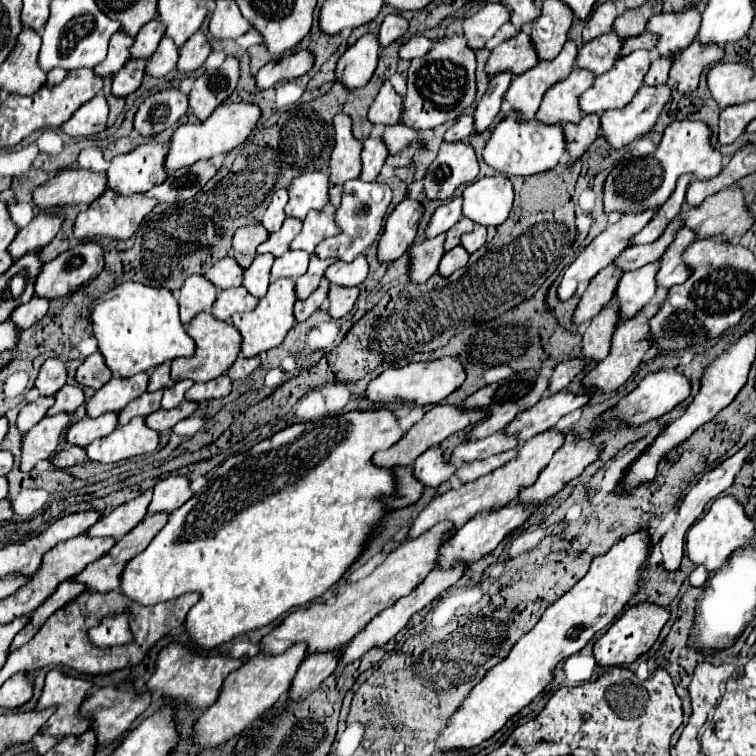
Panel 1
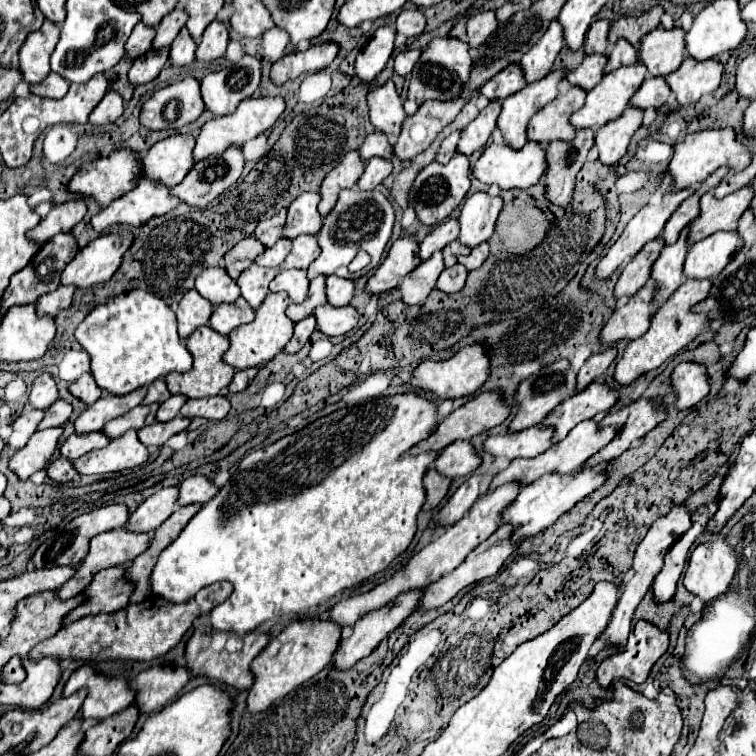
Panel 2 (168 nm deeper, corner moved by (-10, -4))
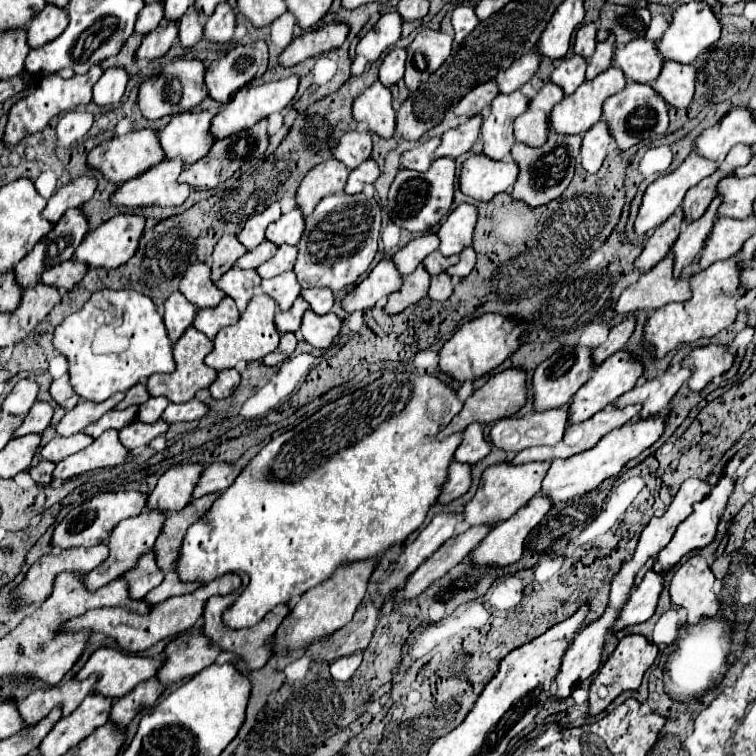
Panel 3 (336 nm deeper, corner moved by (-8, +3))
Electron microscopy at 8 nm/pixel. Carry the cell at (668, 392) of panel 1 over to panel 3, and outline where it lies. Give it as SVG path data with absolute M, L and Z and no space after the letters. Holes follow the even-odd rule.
M708 344L702 348L694 348L684 360L682 366L692 370L688 380L690 390L702 390L714 376L722 376L734 364L734 352L730 352L724 344Z

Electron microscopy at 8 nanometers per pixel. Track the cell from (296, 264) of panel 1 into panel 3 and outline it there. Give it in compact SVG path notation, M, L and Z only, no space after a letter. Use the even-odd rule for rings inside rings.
M286 272L282 276L262 280L262 292L268 294L276 302L280 312L286 312L286 310L290 310L292 302L298 298L300 284L292 272Z

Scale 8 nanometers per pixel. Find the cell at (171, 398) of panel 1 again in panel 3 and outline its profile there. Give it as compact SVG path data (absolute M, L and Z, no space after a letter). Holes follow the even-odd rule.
M148 398L144 404L138 406L138 414L136 414L136 420L138 422L156 422L160 420L160 414L164 412L164 408L168 406L168 400L166 398Z

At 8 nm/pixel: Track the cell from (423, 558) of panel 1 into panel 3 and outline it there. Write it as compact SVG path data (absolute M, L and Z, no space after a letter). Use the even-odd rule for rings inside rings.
M550 460L546 462L528 462L528 464L510 464L510 462L498 462L486 468L478 492L472 498L472 502L466 504L464 508L464 520L470 526L478 526L478 524L498 524L508 520L512 514L516 514L530 498L534 498L540 488L542 488L542 480L550 468Z

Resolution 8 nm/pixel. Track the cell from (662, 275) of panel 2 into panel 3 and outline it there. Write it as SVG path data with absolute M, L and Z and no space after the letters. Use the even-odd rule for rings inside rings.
M716 198L714 204L710 204L710 208L706 210L704 216L700 216L698 220L686 224L686 228L680 232L678 240L674 242L674 248L672 248L672 254L674 254L674 272L680 274L682 268L686 264L690 264L698 254L700 250L704 248L710 232L712 232L712 226L718 218L718 206L722 204L722 198Z

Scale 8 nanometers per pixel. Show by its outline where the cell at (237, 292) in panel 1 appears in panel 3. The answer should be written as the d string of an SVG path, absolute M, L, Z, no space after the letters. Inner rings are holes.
M226 296L216 308L212 308L212 310L208 310L208 308L206 310L198 310L192 326L212 340L220 328L234 324L238 320L238 316L240 316L240 312L234 308L234 300L230 300Z

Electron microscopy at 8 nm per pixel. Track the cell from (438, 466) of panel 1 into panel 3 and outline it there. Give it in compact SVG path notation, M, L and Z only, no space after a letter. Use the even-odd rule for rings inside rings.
M478 422L470 424L464 430L464 440L454 454L454 460L476 464L478 460L482 460L488 454L490 454L490 442L484 440L484 426L478 424Z

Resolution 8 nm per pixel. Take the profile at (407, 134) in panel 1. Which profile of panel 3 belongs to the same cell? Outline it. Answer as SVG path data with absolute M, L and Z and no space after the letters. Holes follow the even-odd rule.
M352 130L352 132L346 132L346 136L342 136L338 140L336 148L332 150L332 156L336 160L340 160L348 170L354 170L366 158L370 158L370 152L372 152L372 136L370 136L370 132Z

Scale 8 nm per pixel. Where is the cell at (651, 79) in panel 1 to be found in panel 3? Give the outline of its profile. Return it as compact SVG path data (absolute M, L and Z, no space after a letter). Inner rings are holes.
M626 84L626 88L614 96L610 96L602 106L602 120L608 126L610 136L614 138L618 150L628 150L636 144L650 142L652 136L662 136L668 128L668 106L654 96L648 84Z

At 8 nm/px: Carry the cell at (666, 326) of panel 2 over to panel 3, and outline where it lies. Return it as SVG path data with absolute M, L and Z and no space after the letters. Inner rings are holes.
M728 258L718 264L712 264L710 268L698 272L692 276L692 300L678 304L670 302L662 308L658 308L644 326L644 340L654 344L656 358L664 358L670 350L678 348L680 344L690 344L698 338L710 338L718 334L720 330L728 328L738 314L736 302L746 294L746 288L740 284L738 274L738 258Z

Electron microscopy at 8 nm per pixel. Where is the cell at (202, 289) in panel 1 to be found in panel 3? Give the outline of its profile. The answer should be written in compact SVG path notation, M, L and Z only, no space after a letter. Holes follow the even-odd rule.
M172 292L168 296L168 300L164 302L164 324L166 324L166 332L170 342L174 344L184 332L186 328L192 324L196 316L196 308L194 304L190 304L180 292Z

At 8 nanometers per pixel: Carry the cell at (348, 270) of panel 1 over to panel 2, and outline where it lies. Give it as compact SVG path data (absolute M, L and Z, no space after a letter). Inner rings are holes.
M330 275L326 279L326 293L328 293L328 303L334 303L334 307L348 305L354 297L354 279L344 279L338 275Z

